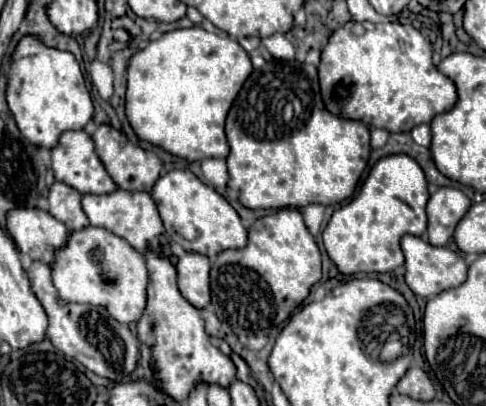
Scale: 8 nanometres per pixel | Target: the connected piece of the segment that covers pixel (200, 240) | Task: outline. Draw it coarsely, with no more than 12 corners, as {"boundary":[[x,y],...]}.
{"boundary":[[190,170],[150,194],[168,238],[214,260],[246,246],[238,212]]}

